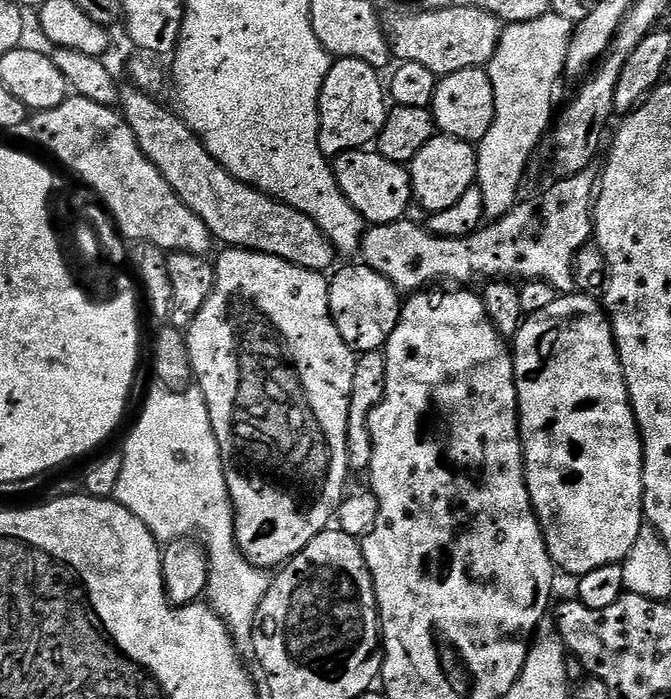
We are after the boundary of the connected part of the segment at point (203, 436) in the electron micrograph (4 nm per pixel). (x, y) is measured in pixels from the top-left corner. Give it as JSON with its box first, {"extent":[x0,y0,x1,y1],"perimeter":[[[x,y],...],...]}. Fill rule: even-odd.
{"extent":[114,387,269,645],"perimeter":[[[199,387],[182,392],[155,391],[149,394],[140,421],[122,447],[124,461],[114,499],[130,510],[157,542],[192,538],[200,532],[199,539],[208,553],[207,603],[228,625],[237,645],[247,645],[256,611],[268,592],[269,573],[255,568],[236,547],[234,514],[218,438],[214,438],[214,426]]]}

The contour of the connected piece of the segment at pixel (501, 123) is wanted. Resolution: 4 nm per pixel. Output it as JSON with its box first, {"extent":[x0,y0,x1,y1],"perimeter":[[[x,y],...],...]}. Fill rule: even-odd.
{"extent":[475,10,574,221],"perimeter":[[[549,10],[545,16],[534,18],[530,22],[522,22],[521,24],[508,24],[501,31],[499,40],[496,41],[495,48],[492,49],[492,61],[486,65],[486,71],[490,82],[494,86],[494,122],[490,122],[490,130],[486,130],[486,138],[482,138],[475,145],[476,150],[476,183],[475,186],[482,194],[482,206],[484,207],[485,217],[489,221],[501,220],[507,212],[515,208],[518,201],[521,199],[520,183],[524,180],[524,171],[528,168],[528,163],[532,160],[532,151],[540,144],[540,139],[545,139],[546,133],[549,131],[550,125],[554,120],[554,108],[552,112],[552,99],[556,96],[556,83],[559,82],[560,76],[565,75],[564,63],[566,62],[566,50],[568,49],[568,40],[572,36],[574,24],[573,21],[562,18],[554,11]]]}

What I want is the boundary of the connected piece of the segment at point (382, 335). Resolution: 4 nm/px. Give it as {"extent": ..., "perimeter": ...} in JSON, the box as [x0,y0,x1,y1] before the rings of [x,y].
{"extent":[328,262,402,352],"perimeter":[[[363,262],[348,264],[328,282],[330,294],[330,314],[342,342],[353,352],[379,352],[384,343],[394,334],[394,326],[400,317],[402,307],[401,293],[382,274]]]}

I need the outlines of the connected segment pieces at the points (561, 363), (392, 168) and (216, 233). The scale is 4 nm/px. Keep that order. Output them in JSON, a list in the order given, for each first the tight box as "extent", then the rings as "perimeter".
[{"extent":[514,294,646,578],"perimeter":[[[560,294],[554,302],[550,302],[550,306],[546,306],[546,310],[538,310],[531,313],[521,324],[518,334],[514,337],[514,363],[516,365],[516,397],[520,403],[520,442],[524,445],[524,473],[526,474],[526,482],[528,483],[528,493],[532,499],[532,505],[536,511],[536,516],[540,520],[540,528],[544,531],[544,541],[548,547],[548,553],[552,555],[553,565],[561,573],[569,572],[572,578],[579,578],[590,574],[590,570],[598,570],[598,566],[610,566],[611,564],[623,564],[628,559],[630,550],[634,546],[634,542],[638,540],[638,534],[646,527],[644,518],[644,444],[640,441],[640,428],[636,425],[636,415],[632,409],[632,401],[628,399],[628,387],[626,386],[626,378],[622,370],[622,362],[620,355],[616,349],[616,335],[612,332],[612,322],[608,319],[607,311],[597,297],[585,296],[583,294]]]},{"extent":[331,148,414,225],"perimeter":[[[364,148],[342,153],[331,161],[331,165],[346,202],[350,202],[369,225],[393,224],[409,215],[408,207],[413,207],[414,197],[412,174],[405,165],[390,162],[381,152]]]},{"extent":[118,87,338,273],"perimeter":[[[127,87],[120,88],[118,111],[130,126],[136,145],[140,147],[142,154],[146,154],[146,158],[158,170],[158,174],[162,174],[162,178],[170,182],[170,190],[174,190],[174,194],[178,194],[180,201],[190,210],[194,210],[194,214],[198,214],[202,222],[206,222],[213,238],[219,243],[221,240],[221,245],[229,248],[244,248],[247,252],[261,252],[267,256],[277,256],[311,272],[327,273],[329,271],[328,267],[338,259],[338,253],[326,238],[326,234],[322,234],[322,230],[318,230],[318,226],[314,226],[314,222],[306,218],[306,214],[286,206],[281,200],[267,196],[265,192],[259,192],[257,188],[251,188],[246,182],[235,180],[209,154],[206,146],[202,146],[200,139],[192,133],[190,126],[186,126],[186,122],[180,119],[171,107],[163,108],[156,101],[159,99],[155,95],[146,93],[141,88]]]}]

